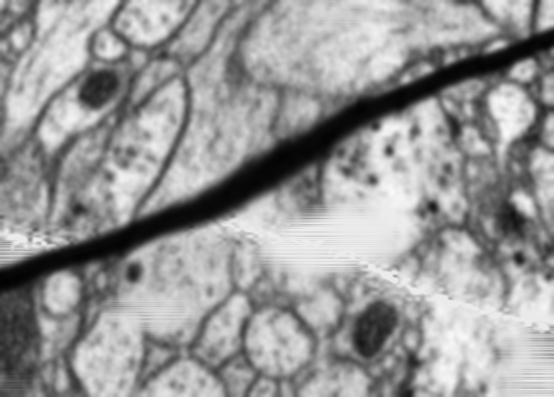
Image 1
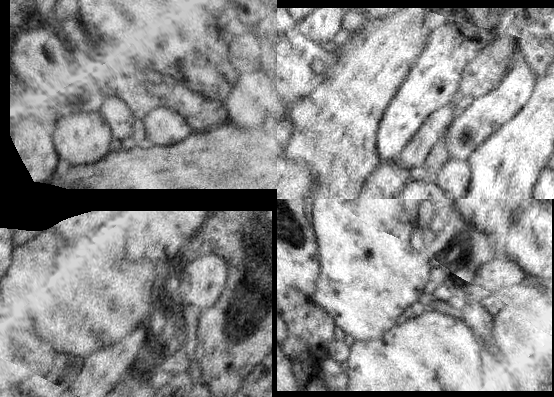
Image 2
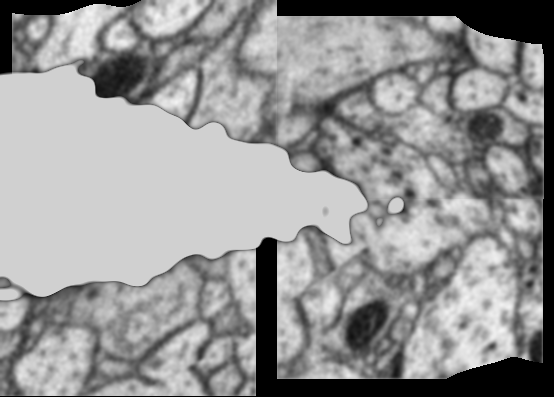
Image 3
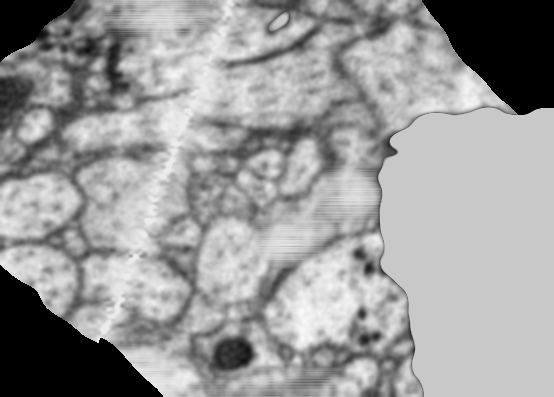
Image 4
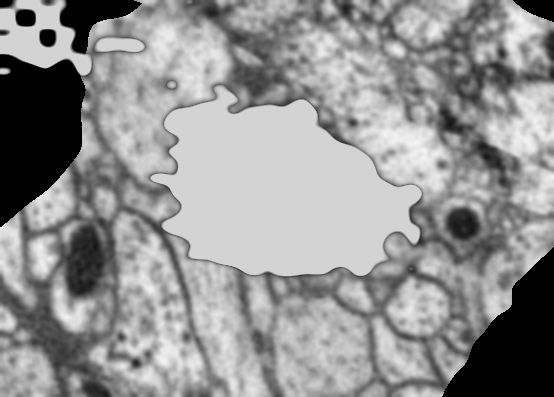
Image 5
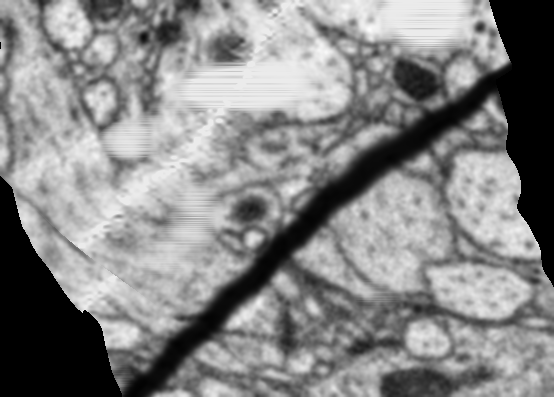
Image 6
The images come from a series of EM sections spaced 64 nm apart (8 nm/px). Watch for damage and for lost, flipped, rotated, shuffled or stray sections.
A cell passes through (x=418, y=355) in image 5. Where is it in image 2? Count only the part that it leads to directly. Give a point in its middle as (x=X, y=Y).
(x=29, y=264)

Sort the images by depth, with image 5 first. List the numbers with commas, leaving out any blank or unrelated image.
5, 4, 3, 1, 2, 6

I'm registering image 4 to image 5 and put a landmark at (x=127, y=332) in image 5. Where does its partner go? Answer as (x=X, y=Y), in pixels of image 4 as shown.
(x=195, y=28)

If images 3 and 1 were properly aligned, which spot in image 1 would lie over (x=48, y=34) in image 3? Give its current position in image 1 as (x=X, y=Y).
(x=34, y=44)

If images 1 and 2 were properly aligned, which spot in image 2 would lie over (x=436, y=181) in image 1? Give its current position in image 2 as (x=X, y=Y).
(x=381, y=379)

